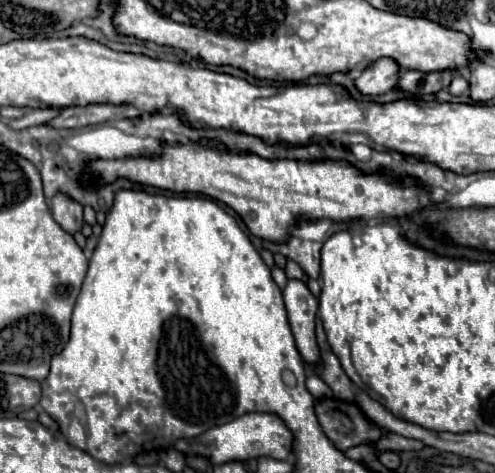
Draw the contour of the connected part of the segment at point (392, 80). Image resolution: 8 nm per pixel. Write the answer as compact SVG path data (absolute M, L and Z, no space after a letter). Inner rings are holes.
M378 59L374 65L370 65L358 79L356 79L356 87L362 95L382 95L390 89L394 89L398 85L398 77L400 77L400 65L390 59Z

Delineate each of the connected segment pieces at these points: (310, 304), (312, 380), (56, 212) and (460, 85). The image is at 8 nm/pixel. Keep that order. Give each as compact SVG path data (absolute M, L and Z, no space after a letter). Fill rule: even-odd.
M288 279L282 295L286 303L288 323L294 333L300 355L304 357L304 361L320 361L320 351L314 333L318 299L310 293L306 283L300 279Z
M308 377L306 379L306 389L316 397L316 399L320 399L320 397L332 397L332 389L320 379L320 377Z
M56 193L50 199L50 211L68 233L76 233L82 227L82 205L66 193Z
M454 75L452 85L448 87L448 91L450 91L452 95L462 95L464 91L468 91L468 79L462 77L462 75Z

